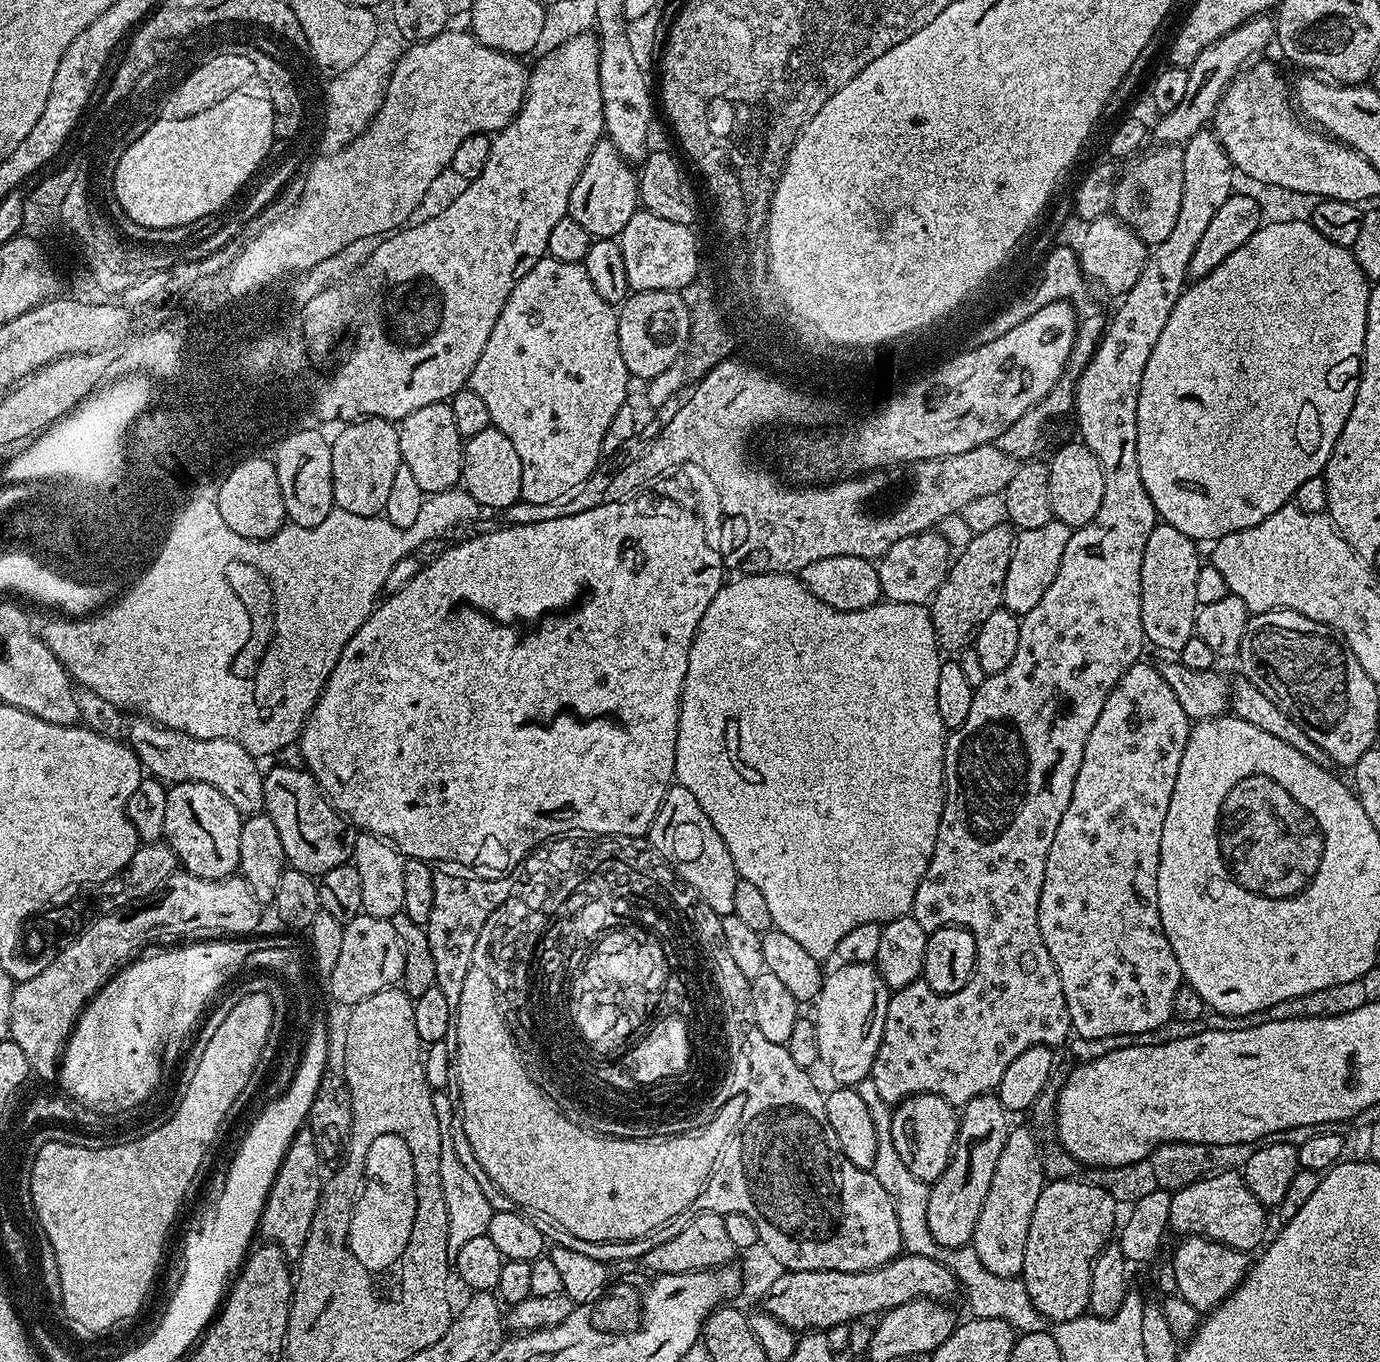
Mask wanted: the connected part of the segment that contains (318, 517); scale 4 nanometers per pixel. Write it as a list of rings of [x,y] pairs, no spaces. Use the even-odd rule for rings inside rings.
[[[312,428],[292,432],[276,448],[274,455],[276,477],[284,503],[284,515],[291,523],[303,528],[313,528],[333,510],[332,502],[332,445],[329,437]]]

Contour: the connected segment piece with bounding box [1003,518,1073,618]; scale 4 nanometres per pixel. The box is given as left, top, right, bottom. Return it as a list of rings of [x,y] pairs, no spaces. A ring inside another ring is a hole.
[[[1053,518],[1046,526],[1025,528],[1015,533],[1015,544],[1012,547],[1009,570],[1006,571],[1003,607],[1015,616],[1023,617],[1042,599],[1042,594],[1054,582],[1058,574],[1058,566],[1062,562],[1062,554],[1066,550],[1066,542],[1070,542],[1073,529],[1060,520]]]

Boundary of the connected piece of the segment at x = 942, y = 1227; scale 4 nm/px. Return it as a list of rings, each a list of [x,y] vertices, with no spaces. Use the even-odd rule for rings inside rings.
[[[999,1095],[979,1096],[963,1105],[958,1116],[952,1157],[946,1170],[942,1170],[940,1177],[929,1187],[926,1202],[926,1226],[930,1228],[930,1234],[940,1248],[963,1248],[971,1245],[974,1226],[978,1226],[978,1214],[982,1214],[982,1202],[986,1202],[986,1193],[994,1178],[994,1166],[998,1166],[998,1154],[1002,1154],[1002,1146],[1006,1146],[1010,1131],[1008,1120],[1010,1113],[1002,1106]]]

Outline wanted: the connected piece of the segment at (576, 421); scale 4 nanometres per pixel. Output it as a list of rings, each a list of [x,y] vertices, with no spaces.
[[[559,258],[539,260],[522,279],[517,280],[506,306],[502,306],[502,314],[498,314],[498,322],[494,322],[494,330],[490,330],[490,342],[486,342],[486,350],[482,350],[482,358],[472,371],[470,386],[474,394],[482,397],[490,410],[492,427],[498,429],[514,446],[514,451],[522,462],[522,490],[520,500],[526,503],[546,503],[559,498],[578,482],[590,478],[598,468],[602,459],[602,438],[606,438],[606,430],[610,422],[614,422],[614,414],[618,414],[618,406],[622,406],[622,398],[626,398],[628,385],[626,362],[622,362],[622,350],[618,346],[618,312],[613,305],[607,304],[594,285],[590,283],[590,274],[586,274],[583,263],[562,262]]]

